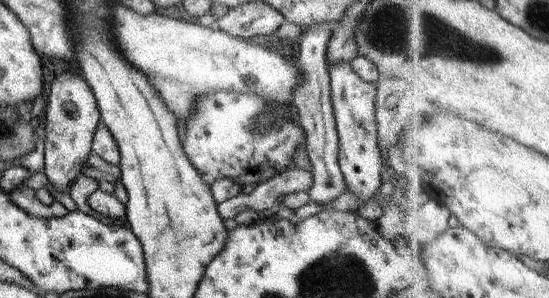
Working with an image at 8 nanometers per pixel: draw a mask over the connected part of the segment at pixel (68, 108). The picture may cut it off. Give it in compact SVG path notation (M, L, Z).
M64 72L56 76L50 84L50 93L44 100L43 171L54 188L67 192L91 153L93 132L101 119L100 113L85 78L74 72Z

